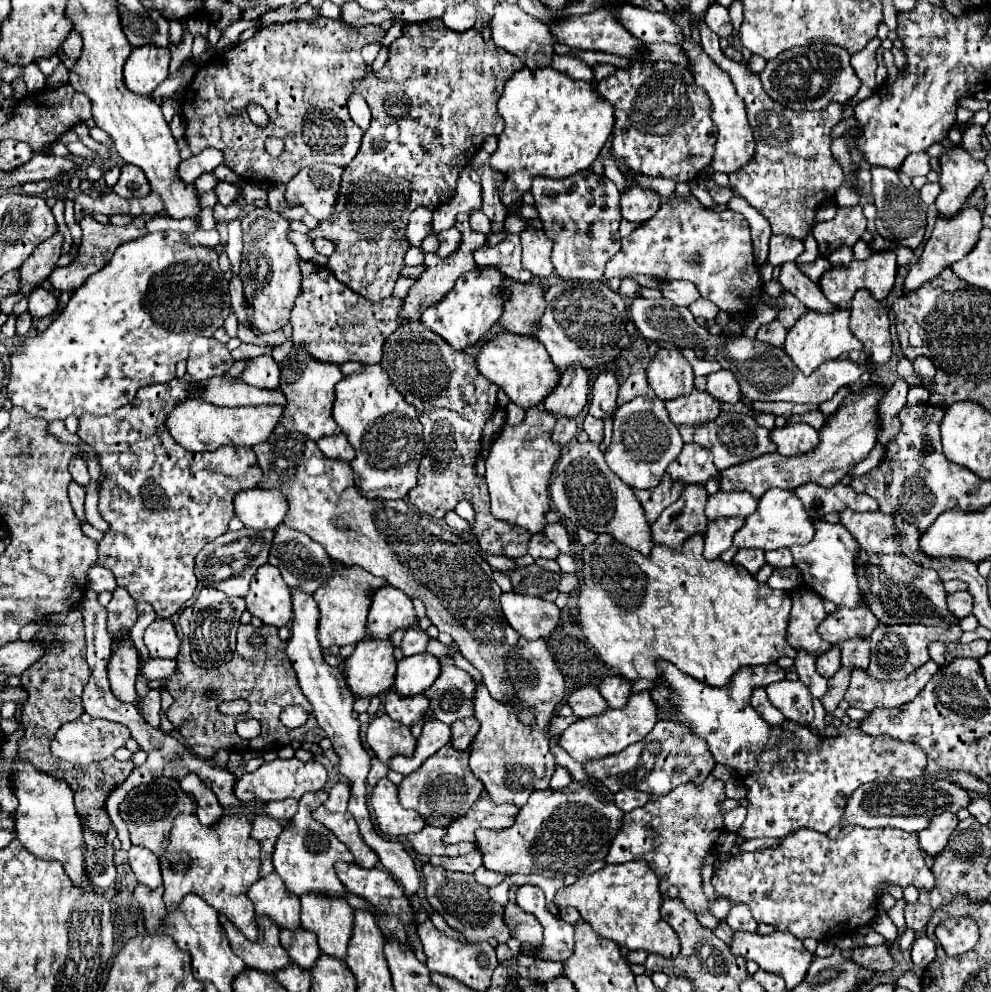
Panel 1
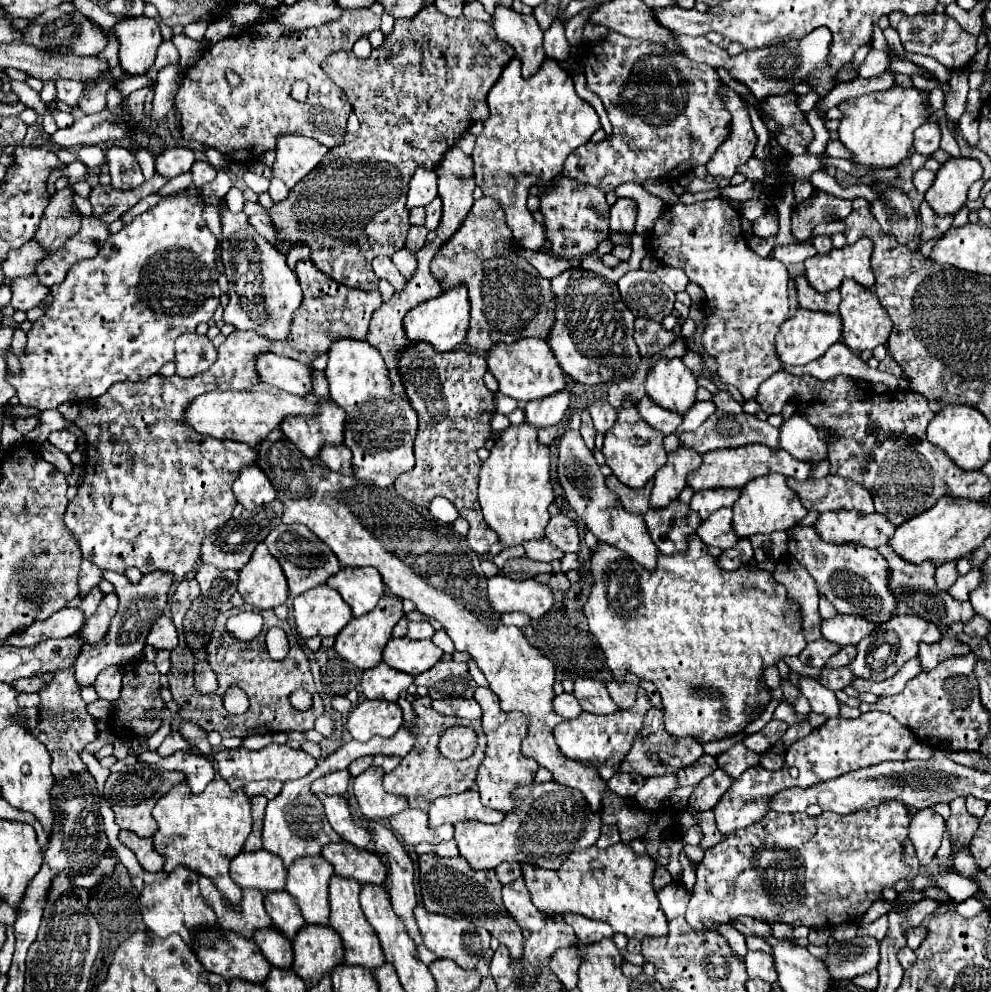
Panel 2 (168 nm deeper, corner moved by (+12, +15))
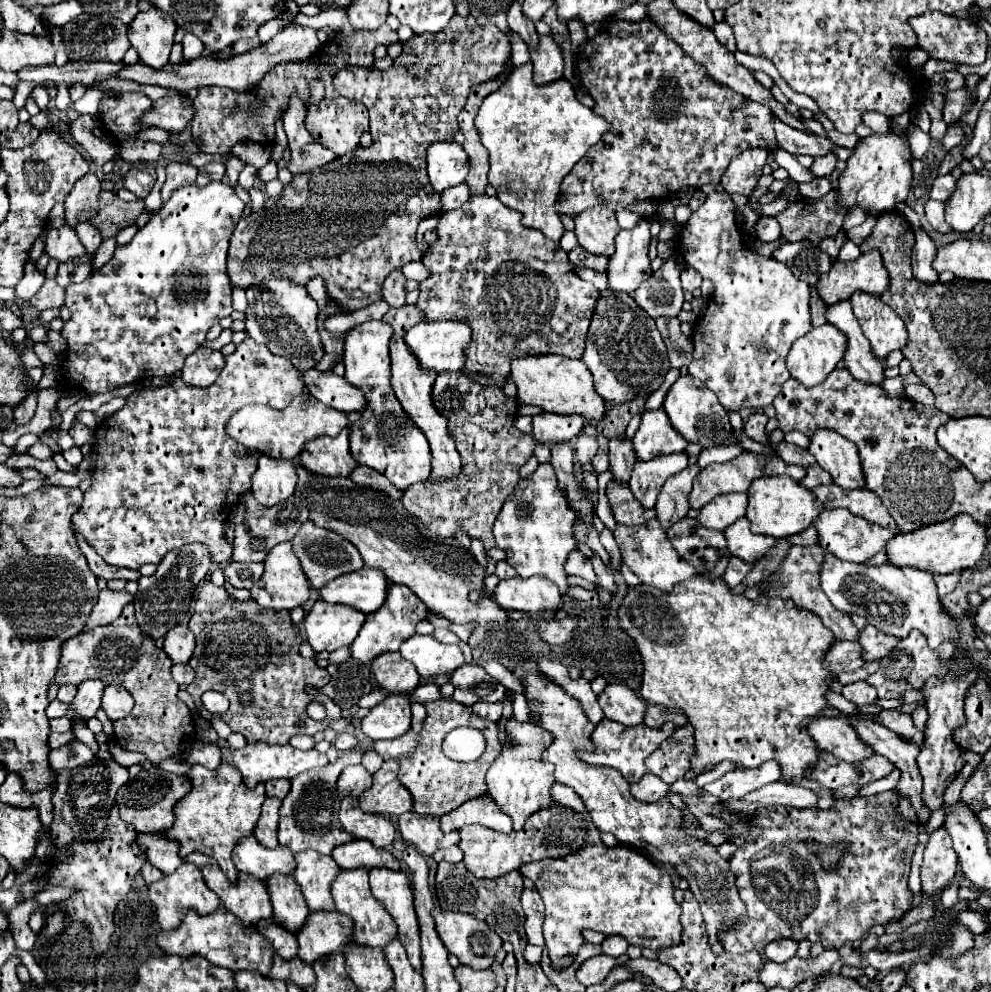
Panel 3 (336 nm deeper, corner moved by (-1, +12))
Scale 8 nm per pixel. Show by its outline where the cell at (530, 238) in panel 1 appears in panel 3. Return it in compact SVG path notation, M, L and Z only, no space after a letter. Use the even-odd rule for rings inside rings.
M528 61L514 67L500 89L484 99L474 125L482 145L488 149L488 181L496 189L496 197L506 207L524 213L524 227L540 229L558 243L564 235L564 225L554 207L560 183L608 131L608 121L584 107L566 79L548 87L534 85L532 63Z

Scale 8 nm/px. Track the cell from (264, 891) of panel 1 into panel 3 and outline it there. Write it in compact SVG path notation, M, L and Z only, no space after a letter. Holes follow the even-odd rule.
M254 835L242 837L236 843L232 851L232 861L238 871L250 873L262 881L266 881L274 873L292 875L292 871L296 869L294 855L292 851L288 851L288 847L278 845L276 849L268 849L258 843Z

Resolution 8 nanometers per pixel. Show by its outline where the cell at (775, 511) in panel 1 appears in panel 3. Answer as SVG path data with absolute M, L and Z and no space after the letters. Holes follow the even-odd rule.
M760 477L760 479L754 479L748 489L746 519L750 521L752 531L760 535L782 539L782 537L800 533L816 519L816 515L822 509L824 505L816 499L816 495L810 489L796 483L792 477Z

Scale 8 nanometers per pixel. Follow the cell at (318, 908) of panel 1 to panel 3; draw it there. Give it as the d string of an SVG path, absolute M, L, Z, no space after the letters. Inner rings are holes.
M314 849L300 851L294 855L296 869L294 879L300 885L310 911L334 911L330 885L340 873L340 867L330 855L320 855Z

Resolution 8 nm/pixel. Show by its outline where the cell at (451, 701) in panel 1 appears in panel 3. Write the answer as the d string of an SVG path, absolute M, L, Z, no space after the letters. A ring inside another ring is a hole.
M462 665L452 673L452 685L456 687L452 699L464 705L474 705L480 701L502 701L506 687L490 677L482 665Z

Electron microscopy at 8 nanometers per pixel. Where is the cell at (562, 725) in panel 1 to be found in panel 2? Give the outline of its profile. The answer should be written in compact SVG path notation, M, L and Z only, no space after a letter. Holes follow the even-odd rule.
M567 692L555 696L555 700L553 700L553 710L555 710L559 716L567 718L567 720L571 720L571 718L575 718L575 716L581 714L579 702L575 700L573 694L567 694Z

